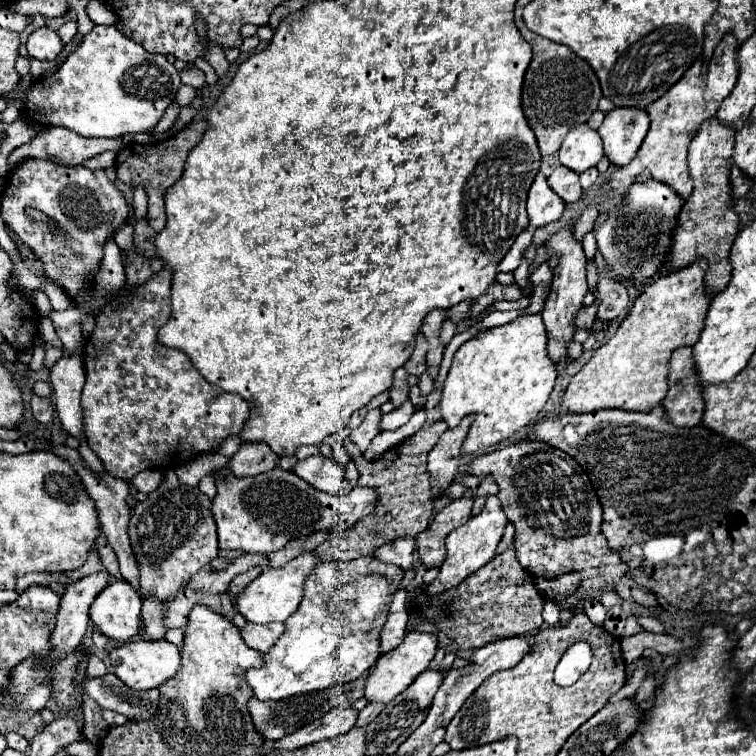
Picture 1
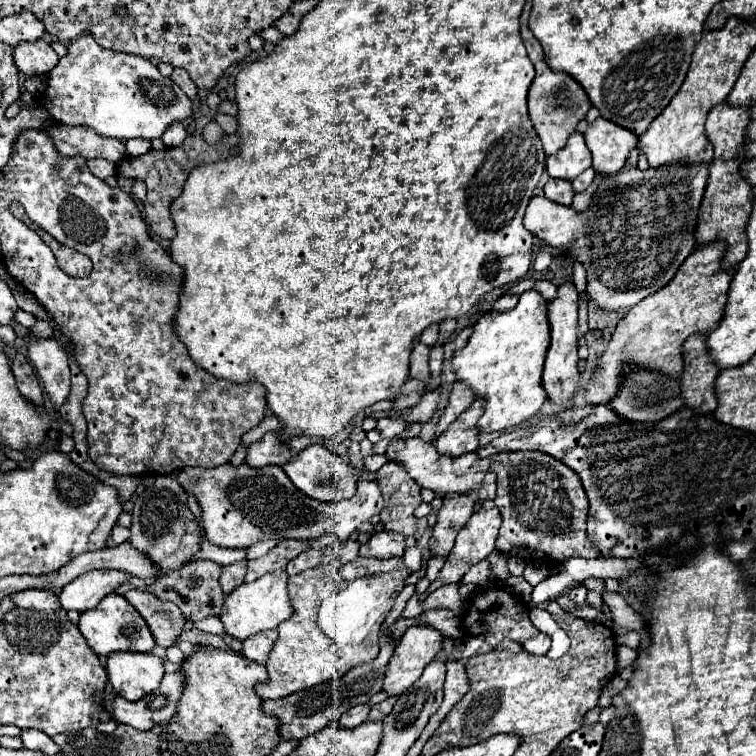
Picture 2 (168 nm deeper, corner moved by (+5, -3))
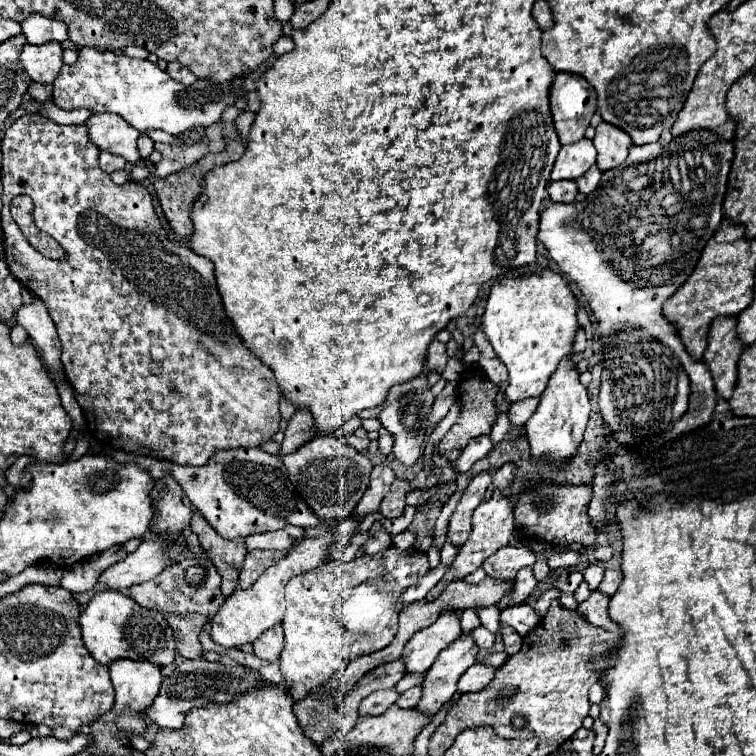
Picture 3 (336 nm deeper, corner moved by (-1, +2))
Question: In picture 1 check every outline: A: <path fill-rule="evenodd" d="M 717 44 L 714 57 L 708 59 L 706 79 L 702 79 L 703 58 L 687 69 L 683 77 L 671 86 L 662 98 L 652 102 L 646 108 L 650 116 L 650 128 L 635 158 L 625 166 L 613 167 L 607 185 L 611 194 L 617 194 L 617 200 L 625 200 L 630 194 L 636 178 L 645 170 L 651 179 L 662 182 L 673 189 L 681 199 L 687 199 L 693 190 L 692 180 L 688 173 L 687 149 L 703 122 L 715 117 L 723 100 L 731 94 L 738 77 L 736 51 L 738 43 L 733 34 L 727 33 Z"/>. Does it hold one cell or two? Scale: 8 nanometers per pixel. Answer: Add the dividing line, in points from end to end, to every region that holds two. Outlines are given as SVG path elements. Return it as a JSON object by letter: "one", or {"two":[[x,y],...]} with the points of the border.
{"A":"one"}

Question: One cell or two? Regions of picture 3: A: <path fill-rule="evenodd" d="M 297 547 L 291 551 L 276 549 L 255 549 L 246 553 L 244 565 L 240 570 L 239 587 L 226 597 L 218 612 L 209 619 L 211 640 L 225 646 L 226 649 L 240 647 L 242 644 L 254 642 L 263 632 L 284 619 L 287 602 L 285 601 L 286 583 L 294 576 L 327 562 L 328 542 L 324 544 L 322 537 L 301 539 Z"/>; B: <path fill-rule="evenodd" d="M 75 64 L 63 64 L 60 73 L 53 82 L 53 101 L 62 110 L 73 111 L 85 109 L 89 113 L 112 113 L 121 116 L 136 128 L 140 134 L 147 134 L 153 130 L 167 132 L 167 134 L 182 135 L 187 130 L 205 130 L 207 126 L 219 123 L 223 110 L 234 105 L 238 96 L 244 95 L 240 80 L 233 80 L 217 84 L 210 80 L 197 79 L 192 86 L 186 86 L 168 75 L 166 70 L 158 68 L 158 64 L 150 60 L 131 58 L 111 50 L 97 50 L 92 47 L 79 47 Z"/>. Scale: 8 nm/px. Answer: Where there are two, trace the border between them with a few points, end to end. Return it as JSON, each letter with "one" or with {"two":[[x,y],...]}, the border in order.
{"A":{"two":[[287,553],[270,565],[248,587],[238,588]]},"B":"one"}

